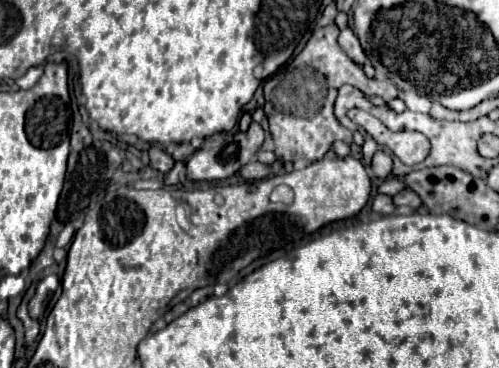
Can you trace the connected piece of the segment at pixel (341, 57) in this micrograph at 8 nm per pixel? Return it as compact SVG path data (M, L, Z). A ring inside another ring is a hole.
M330 24L324 28L318 28L312 38L306 42L304 50L278 74L274 74L264 84L264 98L266 106L264 112L270 122L270 134L274 140L274 152L282 160L298 160L304 158L308 162L320 160L336 140L342 140L346 144L352 144L352 132L344 128L336 116L334 116L334 100L340 86L350 84L362 92L382 96L386 102L398 96L396 86L390 80L380 78L370 80L362 72L360 66L356 66L338 46L338 26ZM322 76L326 84L326 96L322 98Z

